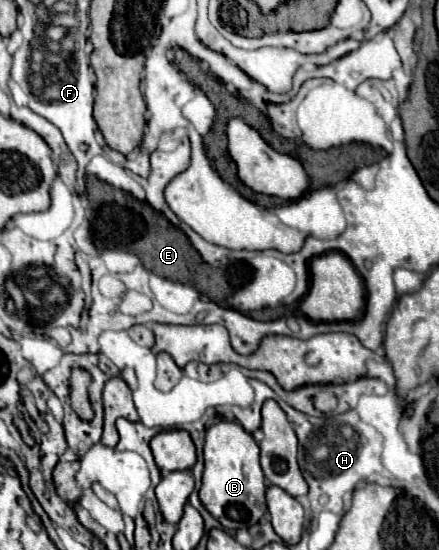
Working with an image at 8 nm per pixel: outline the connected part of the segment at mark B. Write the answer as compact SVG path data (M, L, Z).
M219 422L207 430L205 436L205 470L199 498L203 506L215 516L223 528L239 530L255 526L267 512L265 504L265 476L259 466L259 446L249 432L237 422Z

